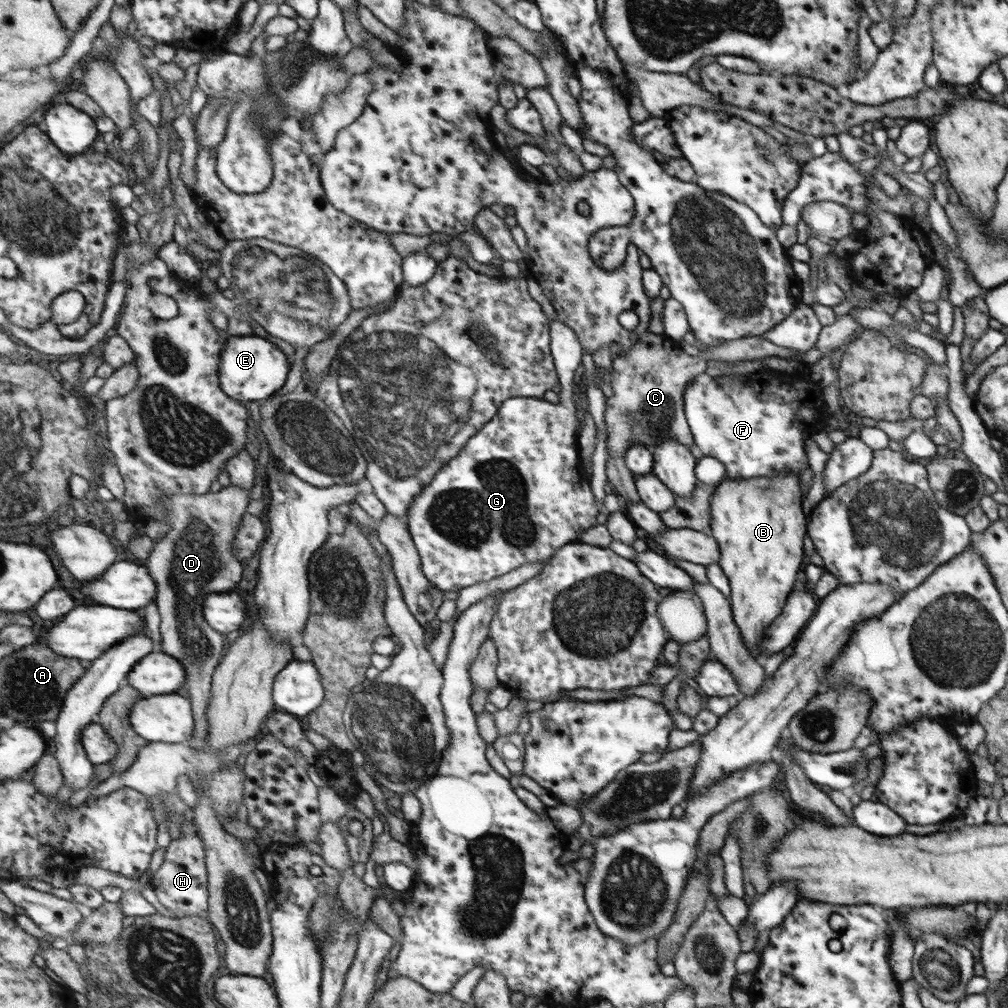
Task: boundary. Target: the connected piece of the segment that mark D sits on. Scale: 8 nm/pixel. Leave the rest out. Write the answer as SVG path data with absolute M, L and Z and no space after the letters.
M231 484L226 488L222 488L218 493L210 492L207 495L180 493L164 497L164 504L168 506L168 509L166 509L168 519L165 522L171 526L171 529L156 541L156 548L145 562L150 568L150 574L154 574L154 578L158 582L157 604L162 618L162 650L166 654L176 656L180 662L184 662L186 671L189 671L189 679L185 683L186 690L182 690L182 694L186 692L184 696L188 696L188 699L193 703L193 710L196 714L197 732L194 734L192 741L188 742L188 745L196 751L206 751L209 746L210 728L212 728L209 709L213 703L215 675L225 657L224 654L229 648L224 633L218 632L210 624L209 619L206 618L206 601L214 592L230 592L244 578L246 568L244 568L245 564L236 555L236 539L238 538L238 530L241 529L244 521L244 516L248 512L248 506L252 501L250 498L251 491L252 488L244 490L236 484Z

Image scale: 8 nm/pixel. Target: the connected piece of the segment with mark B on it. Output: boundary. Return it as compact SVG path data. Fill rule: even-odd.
M788 473L785 477L768 479L728 479L714 487L712 498L712 536L720 548L718 563L728 577L733 618L737 624L745 647L757 658L761 656L762 642L766 640L766 630L781 616L784 602L794 588L796 576L804 558L804 534L806 534L806 518L800 506L800 480L796 474Z

